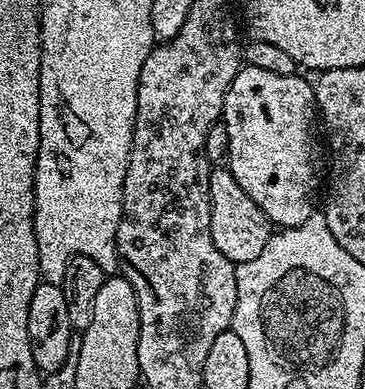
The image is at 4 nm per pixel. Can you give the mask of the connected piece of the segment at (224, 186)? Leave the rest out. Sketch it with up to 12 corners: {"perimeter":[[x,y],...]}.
{"perimeter":[[228,166],[209,173],[211,241],[233,264],[255,261],[269,218]]}

